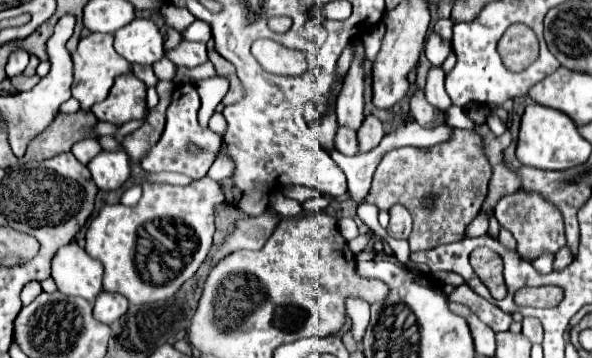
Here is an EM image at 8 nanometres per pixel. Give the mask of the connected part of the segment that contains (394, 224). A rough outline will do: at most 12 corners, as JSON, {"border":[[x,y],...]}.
{"border":[[403,205],[389,209],[387,235],[407,239],[413,219]]}

